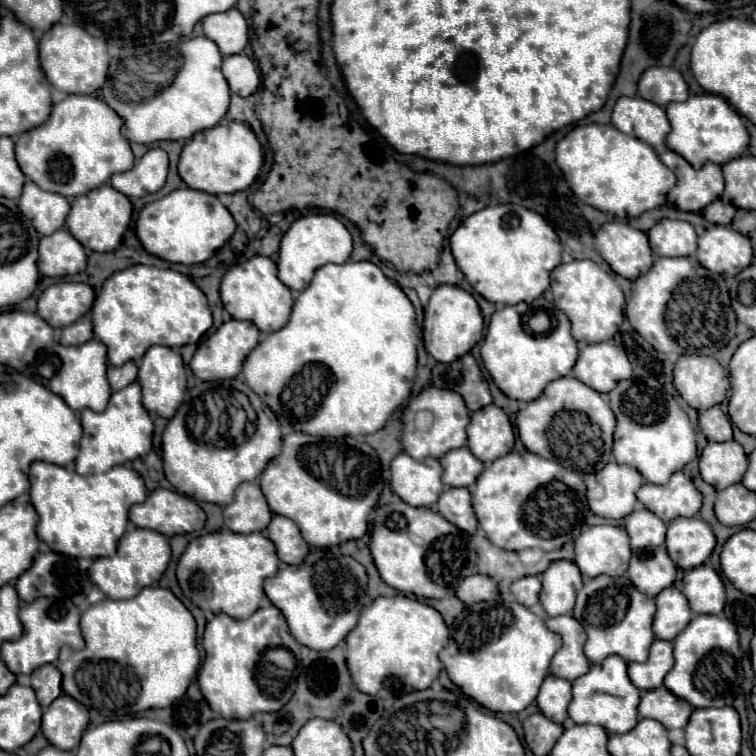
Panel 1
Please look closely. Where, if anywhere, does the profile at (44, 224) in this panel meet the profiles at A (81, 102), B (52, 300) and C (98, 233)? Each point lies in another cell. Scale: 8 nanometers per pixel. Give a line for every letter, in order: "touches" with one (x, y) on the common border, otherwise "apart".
A: touches (45, 189)
B: apart
C: touches (66, 218)

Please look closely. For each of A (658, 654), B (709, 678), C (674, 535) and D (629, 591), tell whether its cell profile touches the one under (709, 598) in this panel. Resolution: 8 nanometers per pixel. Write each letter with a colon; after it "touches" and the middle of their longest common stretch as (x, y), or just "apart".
A: apart
B: touches (708, 614)
C: touches (697, 566)
D: apart

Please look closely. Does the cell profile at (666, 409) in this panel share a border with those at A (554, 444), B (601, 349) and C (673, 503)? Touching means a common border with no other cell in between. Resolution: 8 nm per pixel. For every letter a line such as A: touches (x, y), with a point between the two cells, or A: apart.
A: touches (615, 425)
B: touches (618, 383)
C: touches (668, 479)

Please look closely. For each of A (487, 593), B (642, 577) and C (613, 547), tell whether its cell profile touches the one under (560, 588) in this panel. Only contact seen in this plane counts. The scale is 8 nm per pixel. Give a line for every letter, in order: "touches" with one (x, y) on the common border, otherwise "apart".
A: apart
B: apart
C: touches (579, 569)

